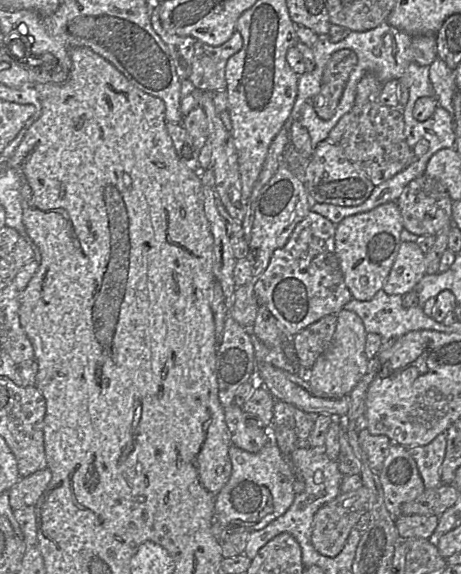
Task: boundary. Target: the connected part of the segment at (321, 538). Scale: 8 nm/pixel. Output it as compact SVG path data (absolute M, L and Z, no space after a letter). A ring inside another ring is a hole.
M363 485L357 490L340 493L315 514L312 543L329 557L338 555L361 517L370 509L370 493Z

